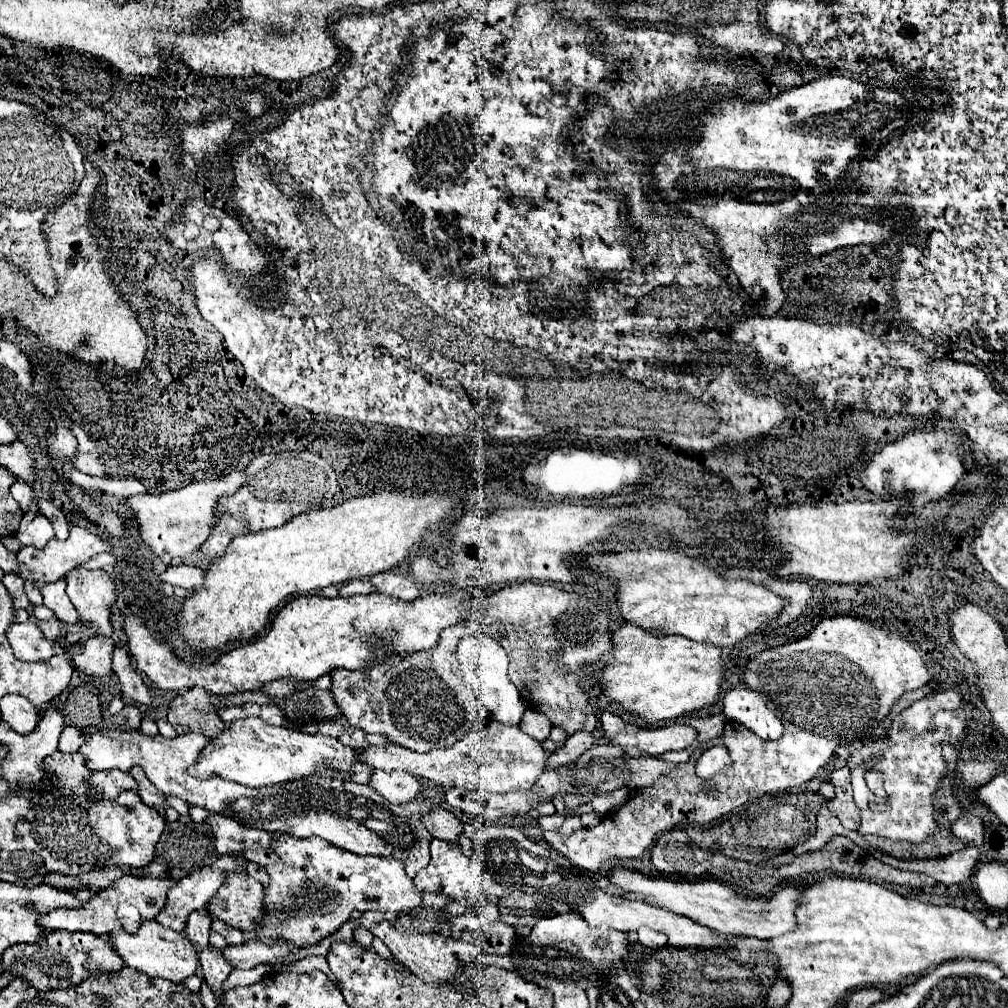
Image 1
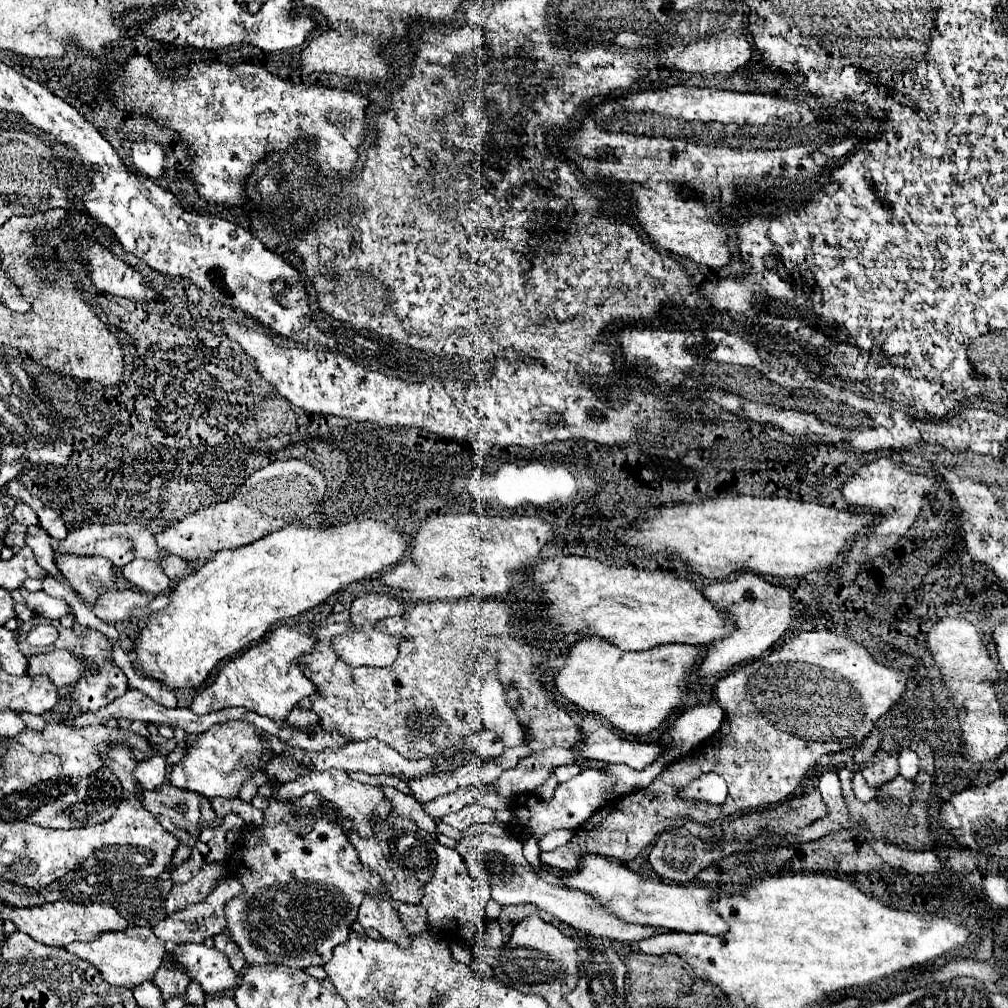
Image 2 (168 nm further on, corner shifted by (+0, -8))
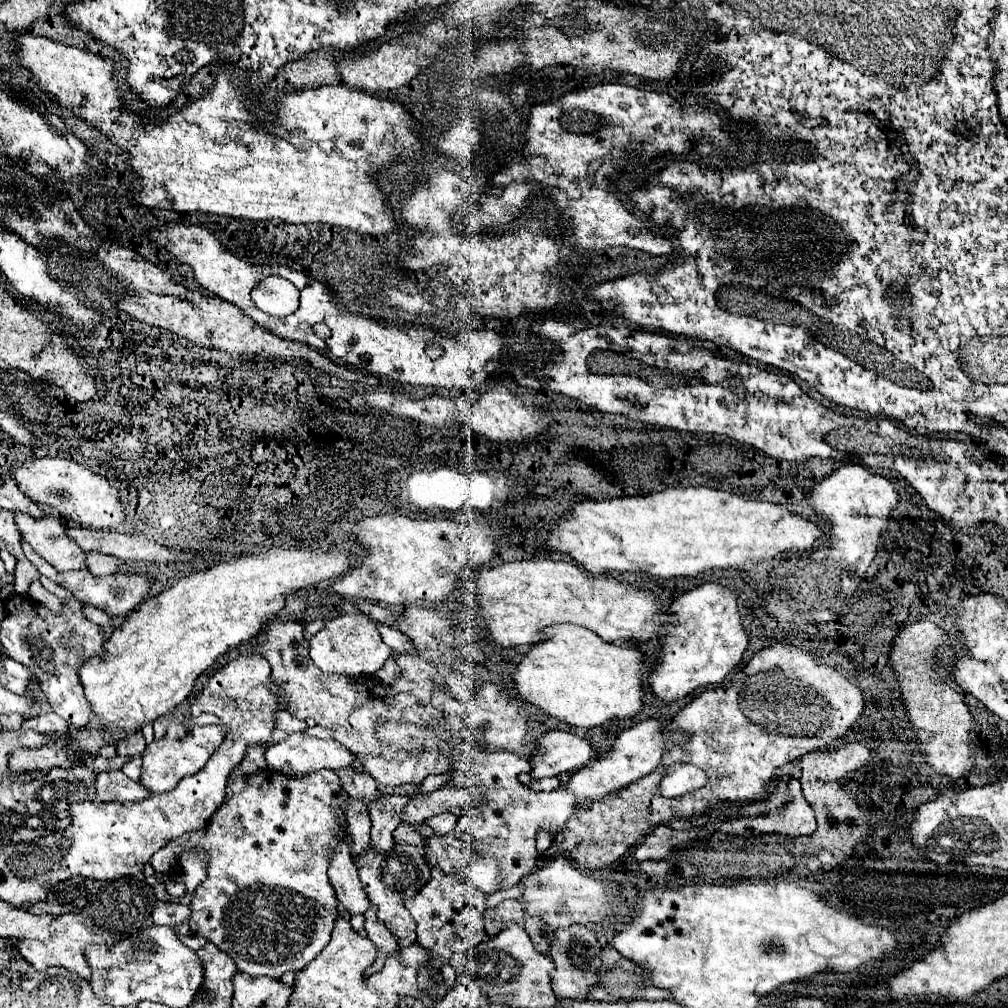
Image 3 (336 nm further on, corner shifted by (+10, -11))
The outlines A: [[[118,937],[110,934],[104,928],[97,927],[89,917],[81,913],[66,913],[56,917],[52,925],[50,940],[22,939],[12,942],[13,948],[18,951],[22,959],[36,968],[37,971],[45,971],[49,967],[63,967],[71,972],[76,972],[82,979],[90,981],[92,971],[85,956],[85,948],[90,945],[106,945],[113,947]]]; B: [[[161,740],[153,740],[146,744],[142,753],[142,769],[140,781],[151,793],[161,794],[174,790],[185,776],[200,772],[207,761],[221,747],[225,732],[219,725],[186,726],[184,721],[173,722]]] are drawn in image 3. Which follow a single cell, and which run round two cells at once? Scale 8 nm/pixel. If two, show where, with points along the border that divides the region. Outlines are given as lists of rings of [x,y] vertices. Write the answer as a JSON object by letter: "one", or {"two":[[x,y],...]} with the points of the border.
{"A":"one","B":"one"}

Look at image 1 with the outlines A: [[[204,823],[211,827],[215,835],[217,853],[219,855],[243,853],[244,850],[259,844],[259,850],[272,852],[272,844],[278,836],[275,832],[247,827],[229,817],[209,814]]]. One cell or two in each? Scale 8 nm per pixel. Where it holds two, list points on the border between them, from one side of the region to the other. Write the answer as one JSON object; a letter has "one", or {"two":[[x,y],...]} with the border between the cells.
{"A":"one"}

